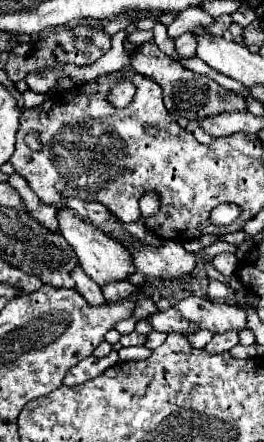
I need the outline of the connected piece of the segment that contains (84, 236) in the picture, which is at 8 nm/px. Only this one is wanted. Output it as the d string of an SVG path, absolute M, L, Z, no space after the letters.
M68 207L58 209L58 223L60 223L60 233L64 235L64 239L72 245L74 253L78 255L82 271L86 271L86 275L90 275L100 287L106 285L106 283L110 283L110 281L126 279L126 275L130 275L130 273L136 271L132 267L130 255L126 253L126 249L116 239L108 237L106 233L102 233L92 223L88 223L84 219L80 219L78 215L74 215L72 209L68 209Z

